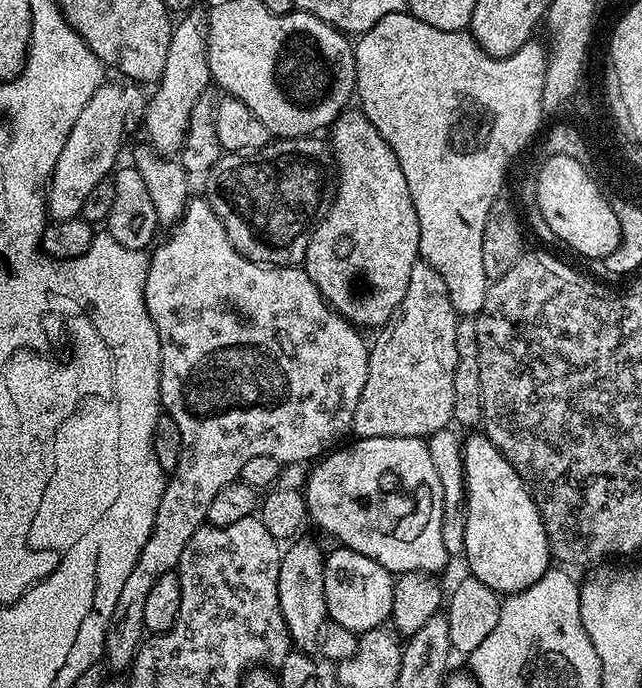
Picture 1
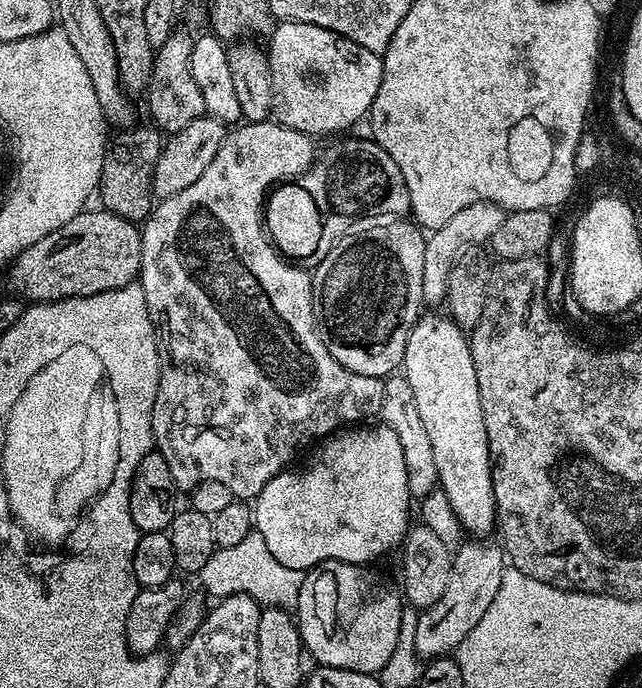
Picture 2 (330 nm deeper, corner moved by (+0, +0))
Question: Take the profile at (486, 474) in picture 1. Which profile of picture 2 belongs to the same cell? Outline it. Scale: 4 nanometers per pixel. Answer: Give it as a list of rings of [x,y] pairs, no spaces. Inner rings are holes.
[[[421,315],[415,326],[412,328],[410,338],[406,342],[404,351],[404,362],[402,374],[410,382],[410,390],[414,390],[414,402],[418,402],[418,414],[422,414],[422,423],[426,425],[426,434],[430,437],[430,442],[434,446],[434,463],[438,466],[439,491],[450,498],[450,506],[454,506],[454,514],[458,514],[458,522],[464,527],[465,533],[472,538],[484,538],[488,531],[495,529],[498,524],[496,514],[496,499],[494,498],[494,486],[492,485],[492,455],[488,449],[488,439],[486,438],[486,422],[482,414],[482,398],[478,394],[478,378],[474,374],[474,362],[472,361],[472,349],[469,337],[455,324],[447,315],[428,316]]]

